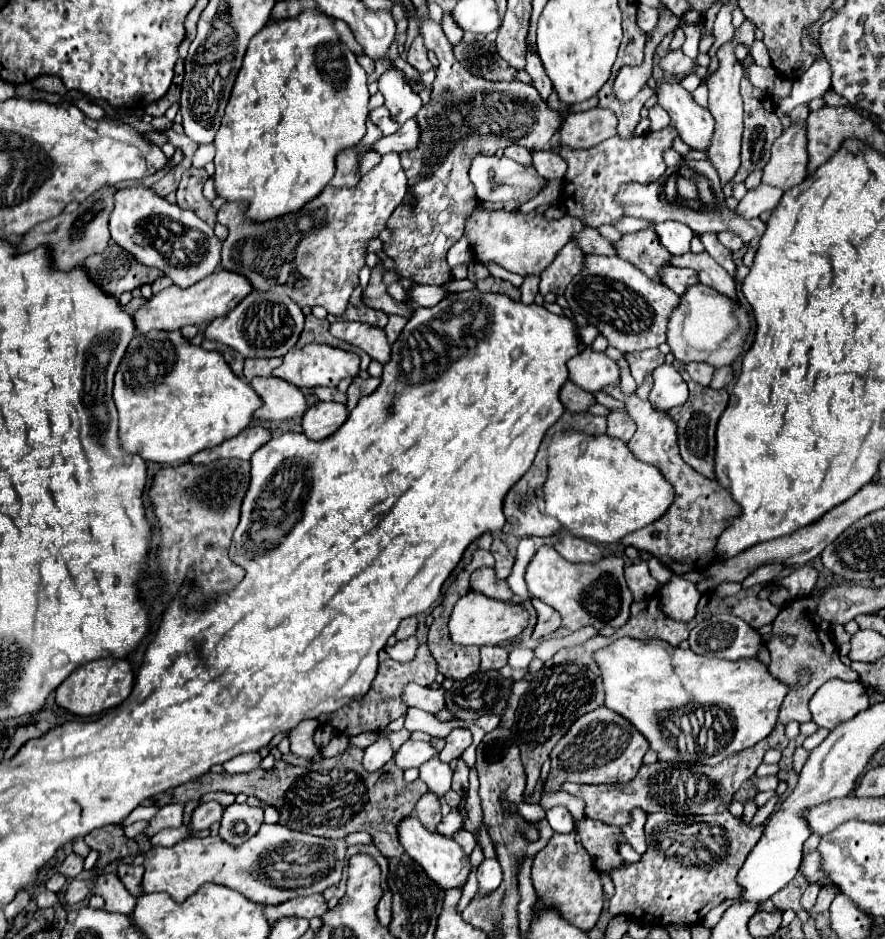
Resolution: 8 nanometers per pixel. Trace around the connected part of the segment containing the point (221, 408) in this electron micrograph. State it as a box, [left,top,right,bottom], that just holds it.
[113,331,261,465]

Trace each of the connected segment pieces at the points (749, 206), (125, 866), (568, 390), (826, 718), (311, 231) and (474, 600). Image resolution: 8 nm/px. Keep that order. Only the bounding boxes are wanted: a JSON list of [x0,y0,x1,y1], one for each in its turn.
[[735,185,783,219],[117,861,145,897],[559,381,595,413],[809,679,869,729],[217,153,407,319],[449,591,529,645]]

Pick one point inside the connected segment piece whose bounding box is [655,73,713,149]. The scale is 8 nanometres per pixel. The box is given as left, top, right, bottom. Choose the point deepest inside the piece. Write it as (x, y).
(695, 125)

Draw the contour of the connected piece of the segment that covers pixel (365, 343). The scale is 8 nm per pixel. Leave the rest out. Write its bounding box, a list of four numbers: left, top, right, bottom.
[331,321,391,363]

